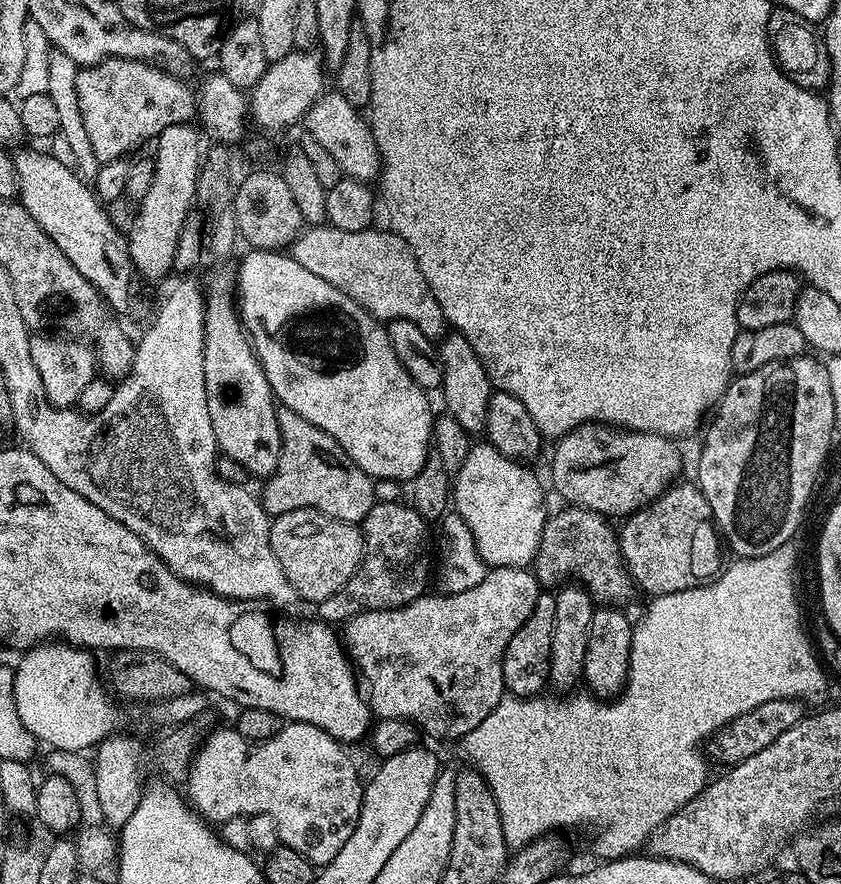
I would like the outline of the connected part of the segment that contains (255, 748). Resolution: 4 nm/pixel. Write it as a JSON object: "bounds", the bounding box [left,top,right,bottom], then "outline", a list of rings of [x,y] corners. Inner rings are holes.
{"bounds":[186,722,364,866],"outline":[[[291,722],[285,723],[278,734],[274,734],[274,738],[263,740],[261,744],[250,744],[247,740],[242,738],[242,734],[238,734],[235,727],[228,726],[228,728],[217,727],[215,730],[208,733],[204,737],[202,743],[197,747],[193,757],[192,763],[186,773],[186,785],[188,784],[188,792],[186,791],[186,800],[194,809],[197,816],[205,822],[228,821],[236,817],[243,817],[245,814],[255,814],[261,812],[266,814],[276,824],[276,835],[279,843],[285,848],[294,850],[302,856],[302,858],[309,860],[313,866],[323,866],[328,864],[342,846],[345,846],[346,840],[354,833],[354,828],[359,820],[359,812],[363,806],[364,787],[362,779],[356,773],[356,768],[352,765],[352,760],[347,756],[345,745],[341,744],[339,740],[335,740],[333,736],[326,734],[323,730],[316,726],[309,724],[293,724]]]}

